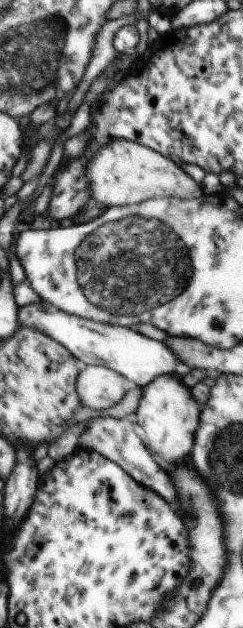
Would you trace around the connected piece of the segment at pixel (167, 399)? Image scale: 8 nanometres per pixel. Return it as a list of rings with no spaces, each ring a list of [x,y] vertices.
[[[173,375],[156,378],[143,388],[138,409],[133,417],[147,450],[158,466],[165,467],[166,470],[189,461],[201,412],[191,396],[191,390],[183,386],[181,378],[176,379]]]

